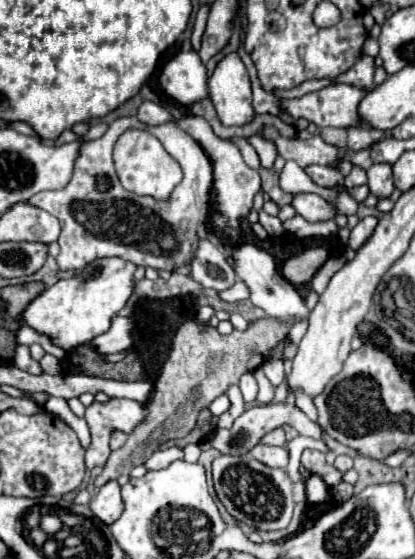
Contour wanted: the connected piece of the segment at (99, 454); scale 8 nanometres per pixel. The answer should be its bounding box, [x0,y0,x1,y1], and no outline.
[86,400,146,470]

